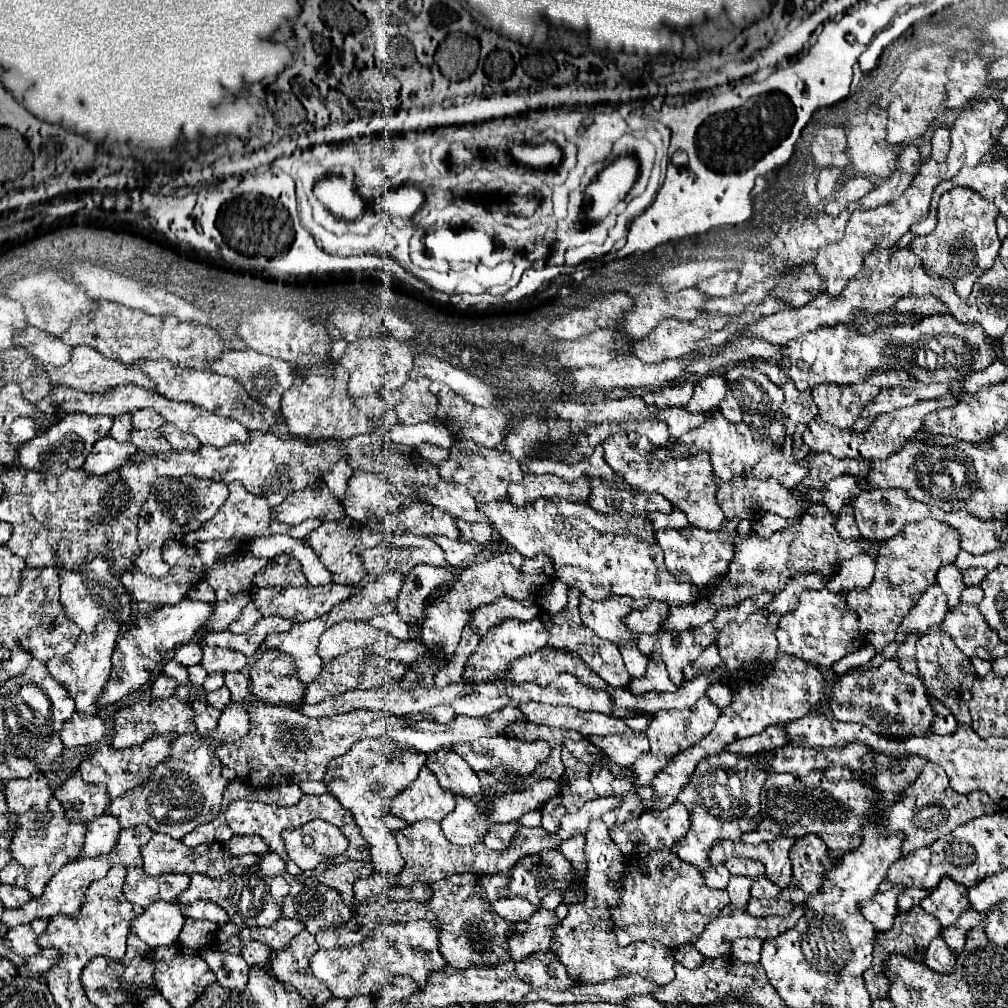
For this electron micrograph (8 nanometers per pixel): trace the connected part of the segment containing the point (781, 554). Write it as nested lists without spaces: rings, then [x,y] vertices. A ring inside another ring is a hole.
[[[813,504],[813,506],[809,506],[809,510],[803,514],[803,518],[795,526],[777,530],[769,538],[763,538],[757,532],[749,532],[745,538],[737,534],[735,542],[733,542],[735,556],[729,564],[727,574],[721,580],[721,584],[711,588],[709,598],[699,598],[693,604],[681,604],[681,606],[671,608],[671,614],[669,614],[667,622],[663,624],[663,630],[681,632],[681,630],[691,630],[695,626],[703,626],[703,624],[711,622],[719,610],[733,608],[739,602],[743,602],[755,594],[761,594],[761,592],[777,596],[781,590],[785,590],[787,582],[795,574],[817,572],[823,578],[829,578],[831,574],[835,574],[839,570],[839,566],[845,560],[849,560],[857,554],[867,554],[873,560],[879,558],[879,548],[883,542],[869,540],[863,536],[843,540],[835,528],[835,522],[837,522],[837,514],[831,514],[825,504]]]

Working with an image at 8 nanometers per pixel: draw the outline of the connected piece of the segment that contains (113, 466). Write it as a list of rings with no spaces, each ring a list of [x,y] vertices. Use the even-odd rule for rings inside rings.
[[[107,436],[101,438],[99,442],[95,442],[93,450],[87,454],[83,470],[87,474],[95,474],[95,476],[103,476],[111,470],[117,470],[121,464],[125,464],[125,460],[135,454],[135,446],[131,442],[115,442],[115,438]]]

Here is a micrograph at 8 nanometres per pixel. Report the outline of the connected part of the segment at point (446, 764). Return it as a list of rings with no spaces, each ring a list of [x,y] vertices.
[[[443,748],[433,756],[427,758],[429,770],[435,772],[441,788],[453,792],[455,796],[463,798],[473,798],[475,794],[481,794],[481,784],[477,774],[463,762],[459,754],[455,754],[449,748]]]

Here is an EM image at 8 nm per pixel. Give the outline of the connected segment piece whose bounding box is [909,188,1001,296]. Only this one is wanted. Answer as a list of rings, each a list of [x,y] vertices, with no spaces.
[[[955,188],[941,196],[937,212],[939,212],[939,224],[933,230],[933,234],[917,236],[909,244],[909,248],[927,266],[931,266],[935,262],[949,262],[945,266],[943,276],[955,284],[959,296],[969,296],[977,278],[993,266],[995,256],[999,252],[1001,240],[997,238],[997,230],[995,230],[995,218],[999,214],[999,210],[995,210],[995,206],[991,202],[987,202],[985,198],[979,198],[979,194],[975,194],[973,190]]]

